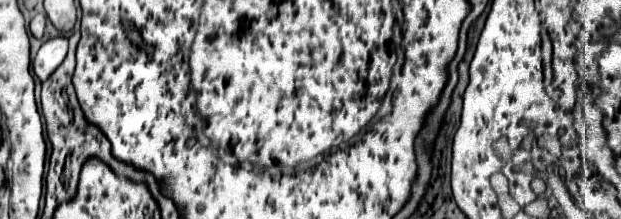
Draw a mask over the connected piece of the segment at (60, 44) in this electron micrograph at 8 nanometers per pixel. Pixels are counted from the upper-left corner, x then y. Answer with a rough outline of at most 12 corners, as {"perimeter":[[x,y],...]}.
{"perimeter":[[66,37],[44,41],[32,61],[40,81],[46,81],[64,61]]}

